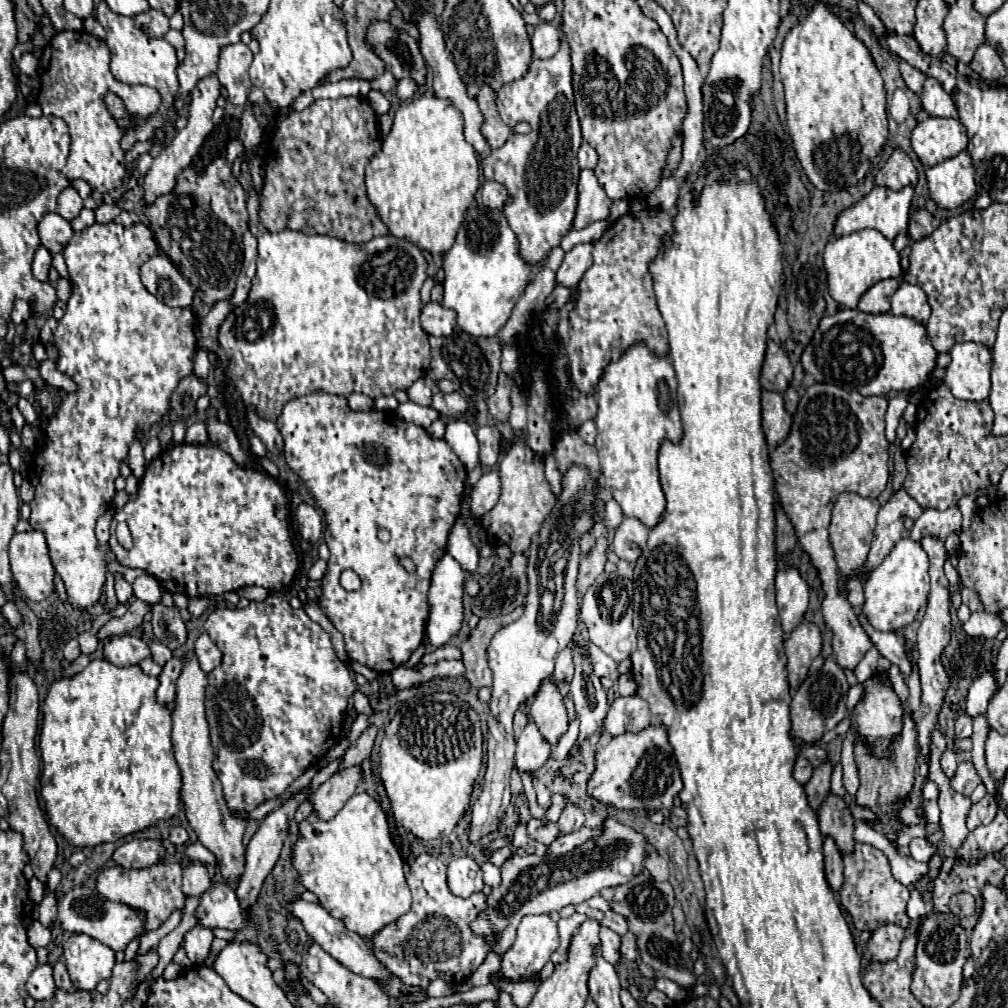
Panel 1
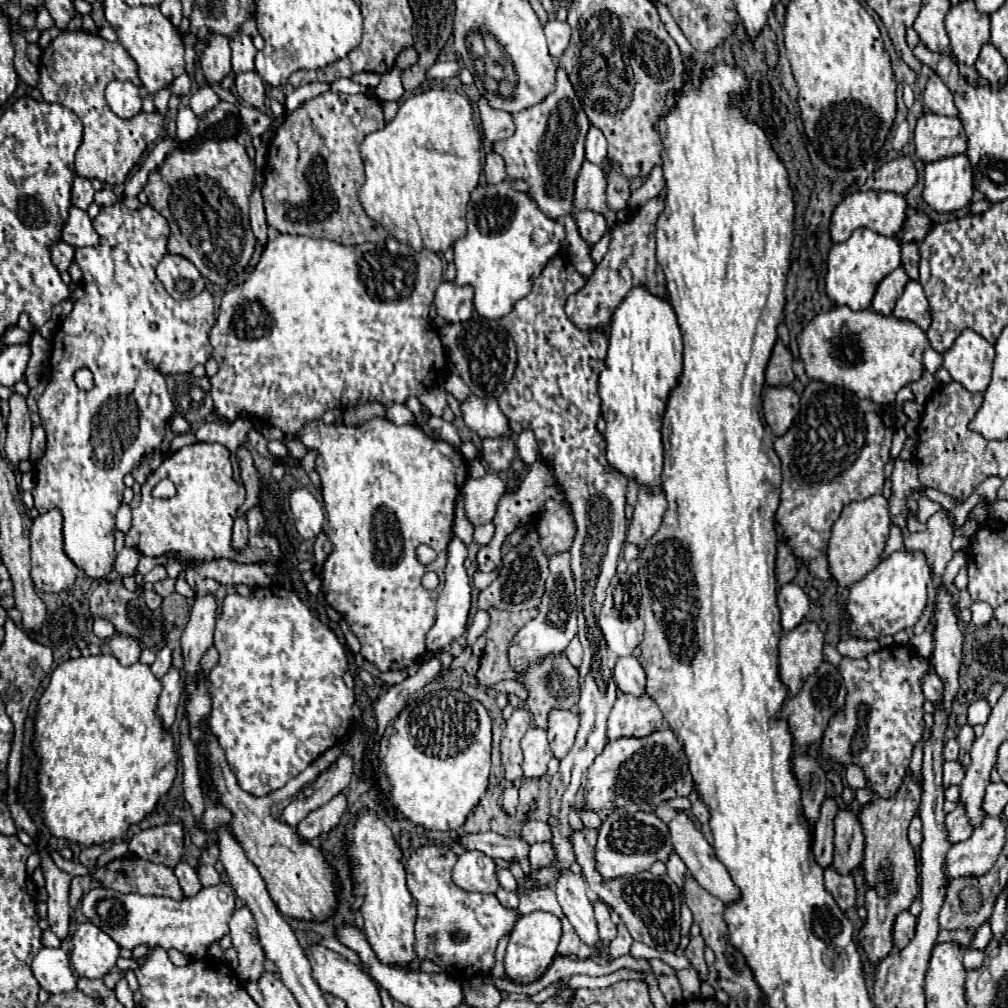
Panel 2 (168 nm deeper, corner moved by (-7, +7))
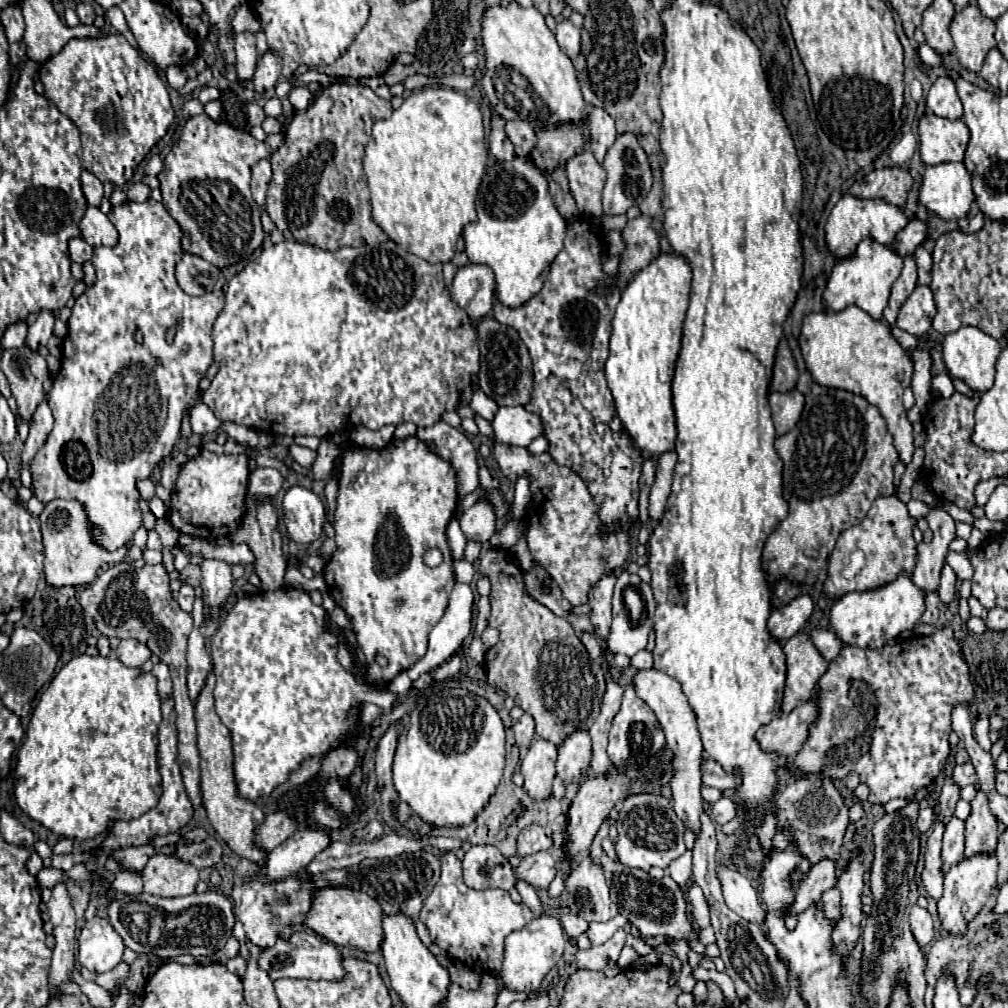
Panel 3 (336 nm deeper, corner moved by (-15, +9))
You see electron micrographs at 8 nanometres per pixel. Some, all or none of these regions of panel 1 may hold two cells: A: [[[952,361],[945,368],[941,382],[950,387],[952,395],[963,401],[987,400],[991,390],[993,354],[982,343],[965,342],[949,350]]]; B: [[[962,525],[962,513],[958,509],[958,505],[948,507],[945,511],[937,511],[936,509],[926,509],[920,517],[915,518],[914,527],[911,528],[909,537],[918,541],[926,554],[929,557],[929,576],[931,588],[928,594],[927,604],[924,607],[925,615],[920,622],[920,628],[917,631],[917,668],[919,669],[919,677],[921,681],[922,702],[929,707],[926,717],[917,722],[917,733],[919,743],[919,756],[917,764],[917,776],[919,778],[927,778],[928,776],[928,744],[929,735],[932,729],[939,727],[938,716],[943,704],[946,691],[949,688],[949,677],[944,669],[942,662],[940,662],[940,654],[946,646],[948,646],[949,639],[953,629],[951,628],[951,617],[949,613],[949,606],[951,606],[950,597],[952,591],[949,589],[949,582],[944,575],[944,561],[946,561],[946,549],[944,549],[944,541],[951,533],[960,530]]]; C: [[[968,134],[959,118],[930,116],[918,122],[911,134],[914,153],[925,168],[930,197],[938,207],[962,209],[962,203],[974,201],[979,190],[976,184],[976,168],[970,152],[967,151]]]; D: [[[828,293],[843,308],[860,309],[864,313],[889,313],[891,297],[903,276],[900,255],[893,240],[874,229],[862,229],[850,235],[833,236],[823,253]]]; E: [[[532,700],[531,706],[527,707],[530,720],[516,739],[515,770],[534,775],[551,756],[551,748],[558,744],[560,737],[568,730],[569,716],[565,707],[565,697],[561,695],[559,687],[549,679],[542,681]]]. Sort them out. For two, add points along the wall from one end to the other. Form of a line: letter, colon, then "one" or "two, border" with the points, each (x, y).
A: one
B: two, border (919, 542), (919, 539), (925, 533), (933, 534), (943, 542)
C: two, border (966, 150), (964, 149), (949, 158), (929, 166), (925, 170)
D: two, border (899, 280), (893, 277), (878, 280), (860, 296), (857, 307)
E: two, border (530, 718), (539, 732), (552, 746)

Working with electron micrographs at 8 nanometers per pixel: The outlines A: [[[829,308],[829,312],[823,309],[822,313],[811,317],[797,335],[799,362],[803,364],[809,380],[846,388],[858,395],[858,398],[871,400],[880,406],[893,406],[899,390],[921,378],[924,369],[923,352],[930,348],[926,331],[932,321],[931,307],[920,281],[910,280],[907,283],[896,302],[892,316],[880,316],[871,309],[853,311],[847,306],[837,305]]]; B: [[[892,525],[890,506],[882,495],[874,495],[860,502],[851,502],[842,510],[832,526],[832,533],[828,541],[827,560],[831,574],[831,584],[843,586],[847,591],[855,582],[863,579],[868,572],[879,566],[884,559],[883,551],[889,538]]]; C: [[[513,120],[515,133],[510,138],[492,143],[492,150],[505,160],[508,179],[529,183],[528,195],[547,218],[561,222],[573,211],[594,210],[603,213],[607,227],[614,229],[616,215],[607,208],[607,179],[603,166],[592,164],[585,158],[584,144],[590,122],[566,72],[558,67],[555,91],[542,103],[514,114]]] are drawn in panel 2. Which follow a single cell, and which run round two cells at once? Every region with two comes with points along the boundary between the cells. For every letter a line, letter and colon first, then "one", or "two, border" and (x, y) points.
A: two, border (892, 316), (911, 321), (925, 331)
B: one
C: two, border (585, 158), (574, 180), (573, 210)

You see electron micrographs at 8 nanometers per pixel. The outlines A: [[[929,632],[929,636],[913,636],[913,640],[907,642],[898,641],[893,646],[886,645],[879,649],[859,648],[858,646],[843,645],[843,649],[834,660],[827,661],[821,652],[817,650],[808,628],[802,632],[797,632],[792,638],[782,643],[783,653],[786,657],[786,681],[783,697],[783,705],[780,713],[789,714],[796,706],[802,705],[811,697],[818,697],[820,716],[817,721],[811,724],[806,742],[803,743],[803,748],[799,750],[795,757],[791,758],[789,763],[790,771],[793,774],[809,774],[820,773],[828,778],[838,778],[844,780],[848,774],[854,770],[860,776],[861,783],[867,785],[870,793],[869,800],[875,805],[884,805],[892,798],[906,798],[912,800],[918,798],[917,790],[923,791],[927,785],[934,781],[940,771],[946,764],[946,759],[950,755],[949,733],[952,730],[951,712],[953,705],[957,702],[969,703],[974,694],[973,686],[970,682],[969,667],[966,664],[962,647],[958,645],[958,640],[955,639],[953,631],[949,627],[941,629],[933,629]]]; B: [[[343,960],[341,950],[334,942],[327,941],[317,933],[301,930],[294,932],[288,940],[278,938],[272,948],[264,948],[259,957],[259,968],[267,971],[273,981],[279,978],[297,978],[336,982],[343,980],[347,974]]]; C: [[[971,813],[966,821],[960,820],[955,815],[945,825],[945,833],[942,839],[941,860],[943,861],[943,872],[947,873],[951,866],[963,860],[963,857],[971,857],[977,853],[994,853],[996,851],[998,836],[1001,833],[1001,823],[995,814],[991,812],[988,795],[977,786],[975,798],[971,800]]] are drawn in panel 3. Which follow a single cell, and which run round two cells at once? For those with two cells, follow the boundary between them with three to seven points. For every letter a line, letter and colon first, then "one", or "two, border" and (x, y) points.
A: two, border (830, 661), (816, 683), (815, 695)
B: one
C: two, border (966, 821), (964, 829), (964, 856)

